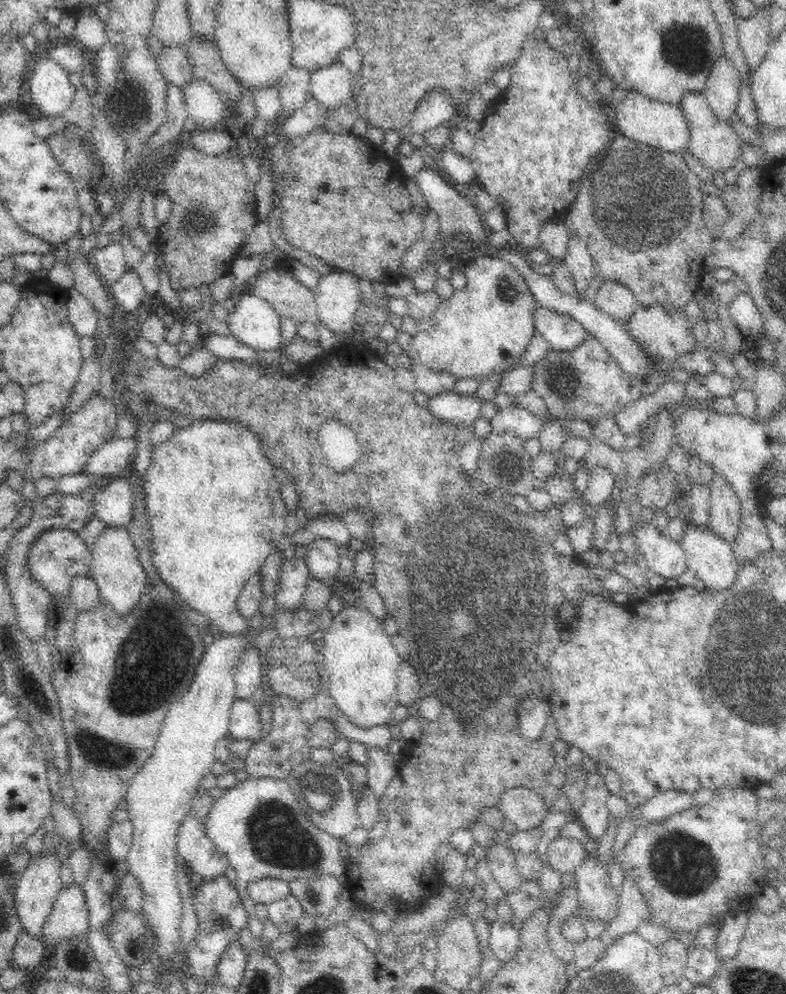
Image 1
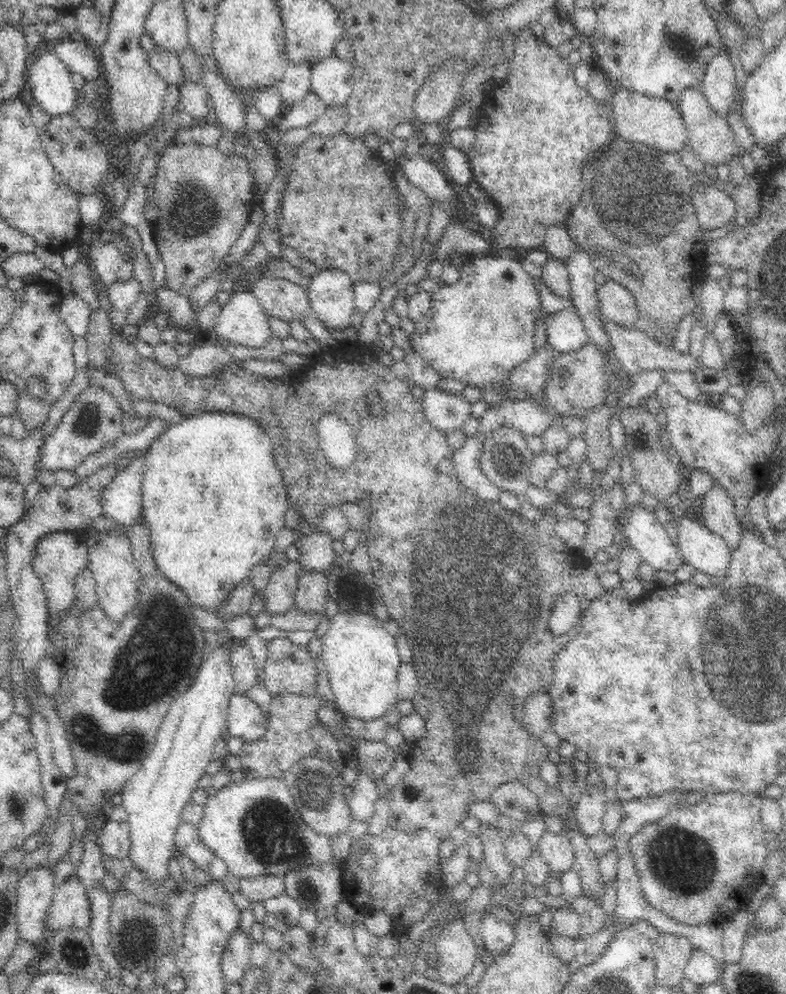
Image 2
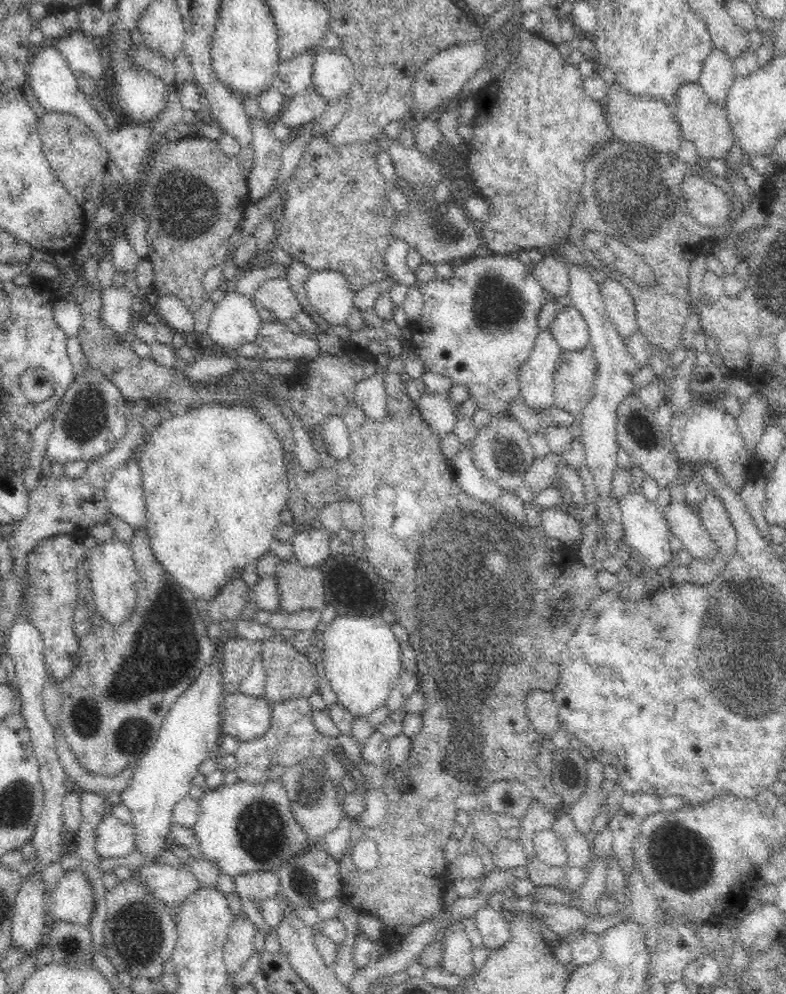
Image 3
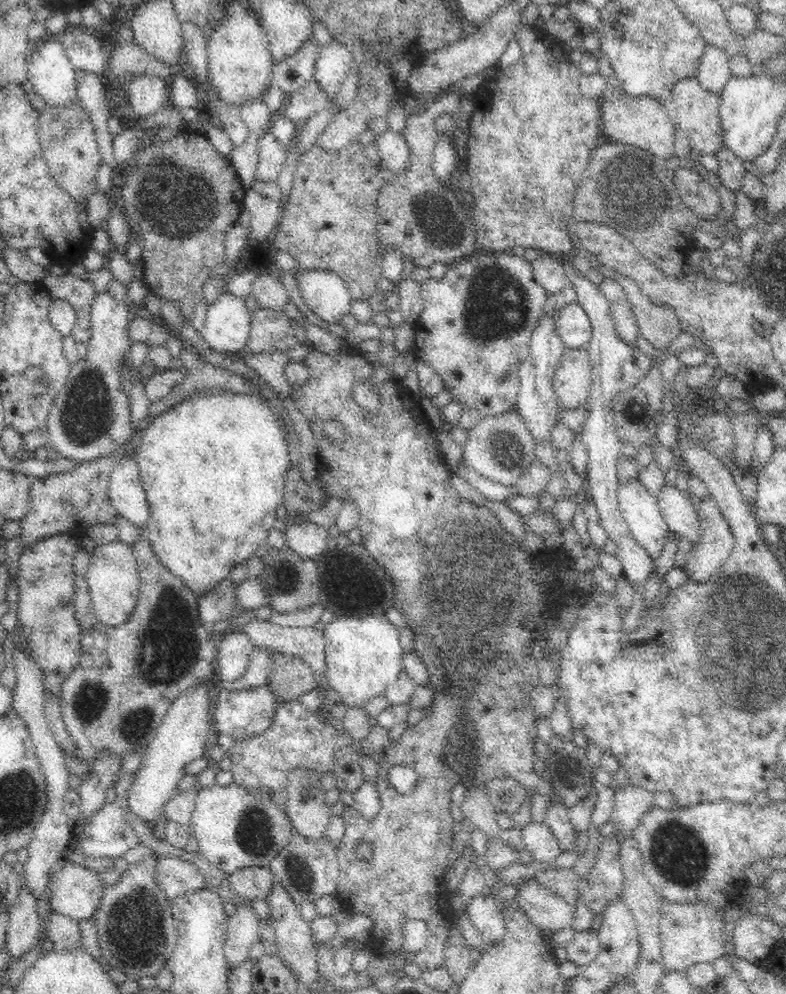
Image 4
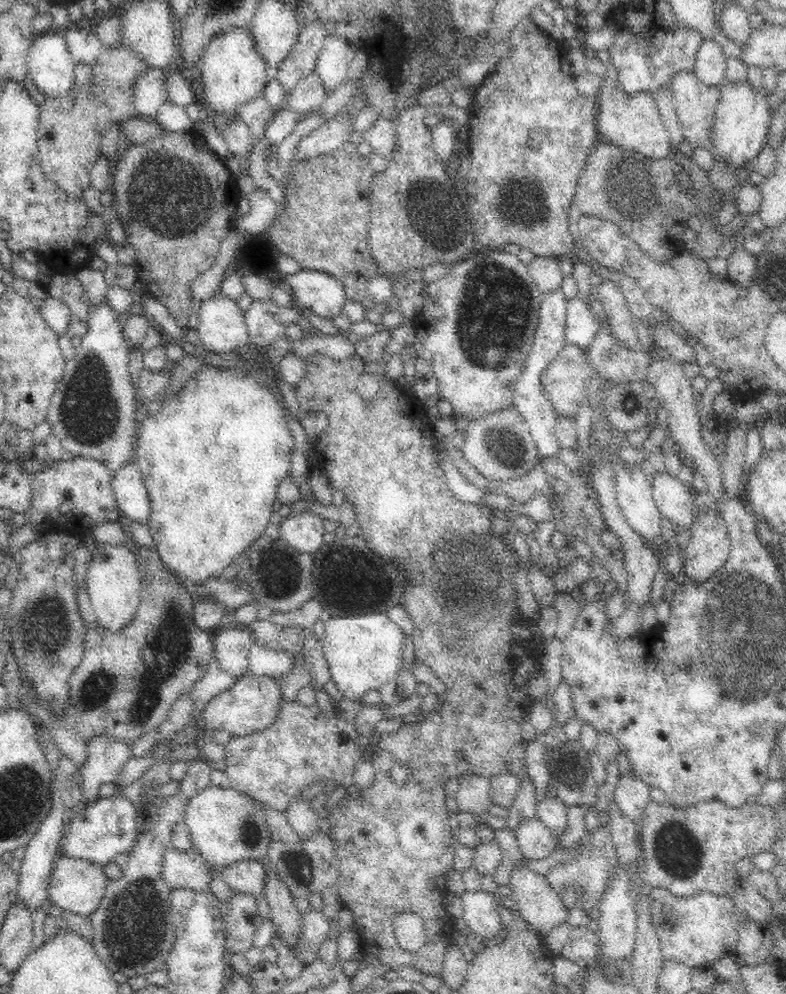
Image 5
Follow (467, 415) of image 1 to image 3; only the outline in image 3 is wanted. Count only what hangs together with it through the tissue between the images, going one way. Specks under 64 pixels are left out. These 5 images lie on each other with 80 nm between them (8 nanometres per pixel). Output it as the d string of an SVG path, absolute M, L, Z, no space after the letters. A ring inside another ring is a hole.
M424 391L417 402L421 418L440 437L454 432L456 423L460 422L458 403L452 402L448 394L436 394Z

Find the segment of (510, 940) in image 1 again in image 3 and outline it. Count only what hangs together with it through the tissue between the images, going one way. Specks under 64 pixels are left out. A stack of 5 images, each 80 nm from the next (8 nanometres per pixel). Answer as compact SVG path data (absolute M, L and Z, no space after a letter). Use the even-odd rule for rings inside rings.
M484 905L475 914L475 919L483 947L489 951L502 950L511 937L509 920L504 913Z

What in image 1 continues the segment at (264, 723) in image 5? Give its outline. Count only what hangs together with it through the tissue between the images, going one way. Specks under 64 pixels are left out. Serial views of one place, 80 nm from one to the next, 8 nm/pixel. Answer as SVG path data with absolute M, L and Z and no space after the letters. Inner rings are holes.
M235 700L229 716L227 736L232 740L257 741L261 736L259 713L247 700Z

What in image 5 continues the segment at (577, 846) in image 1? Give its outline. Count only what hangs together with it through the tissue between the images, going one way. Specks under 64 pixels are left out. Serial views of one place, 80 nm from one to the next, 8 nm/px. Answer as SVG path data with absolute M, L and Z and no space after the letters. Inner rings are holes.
M536 817L521 823L514 830L524 859L544 860L559 848L550 830Z

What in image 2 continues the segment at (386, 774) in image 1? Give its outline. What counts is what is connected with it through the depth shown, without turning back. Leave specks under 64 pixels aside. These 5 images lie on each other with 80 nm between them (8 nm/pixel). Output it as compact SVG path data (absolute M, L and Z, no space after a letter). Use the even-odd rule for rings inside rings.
M357 740L357 756L362 772L366 773L374 784L382 781L392 770L398 754L385 742Z

